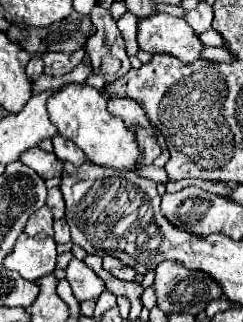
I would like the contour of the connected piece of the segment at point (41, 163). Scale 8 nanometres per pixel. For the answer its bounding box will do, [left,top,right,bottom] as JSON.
[20,148,64,180]

